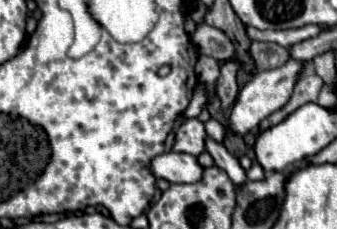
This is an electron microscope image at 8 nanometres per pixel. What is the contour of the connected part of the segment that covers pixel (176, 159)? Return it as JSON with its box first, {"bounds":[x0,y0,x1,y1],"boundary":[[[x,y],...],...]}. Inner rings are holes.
{"bounds":[150,152,204,182],"boundary":[[[164,152],[156,156],[150,168],[156,178],[166,178],[168,182],[198,182],[204,172],[196,156],[178,152]]]}

